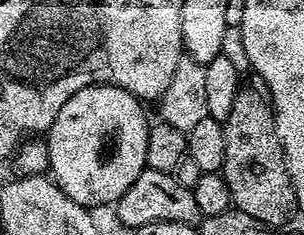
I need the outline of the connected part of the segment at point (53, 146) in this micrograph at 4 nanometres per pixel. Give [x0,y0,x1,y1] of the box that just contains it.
[46,84,150,206]

